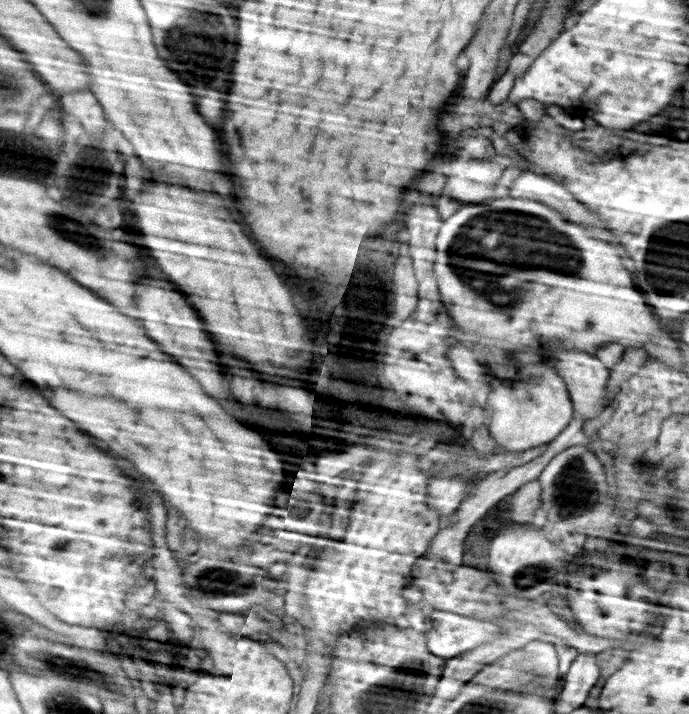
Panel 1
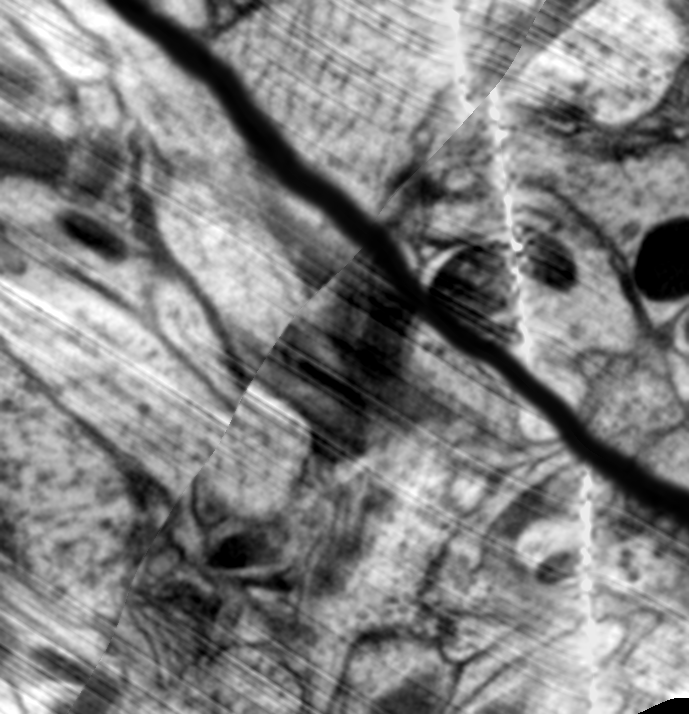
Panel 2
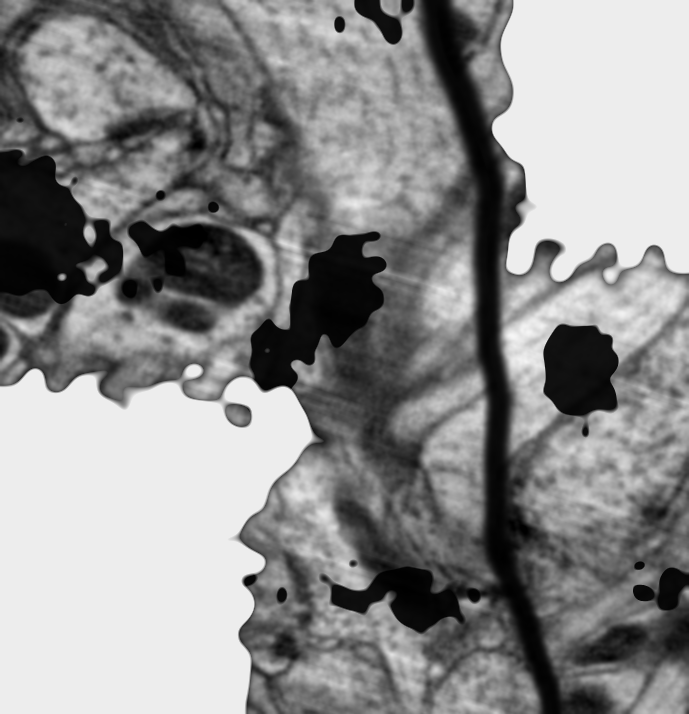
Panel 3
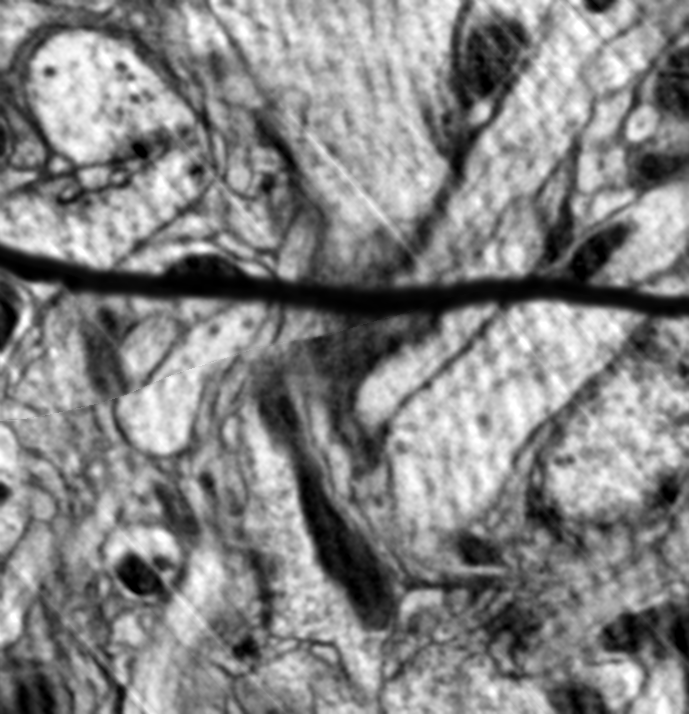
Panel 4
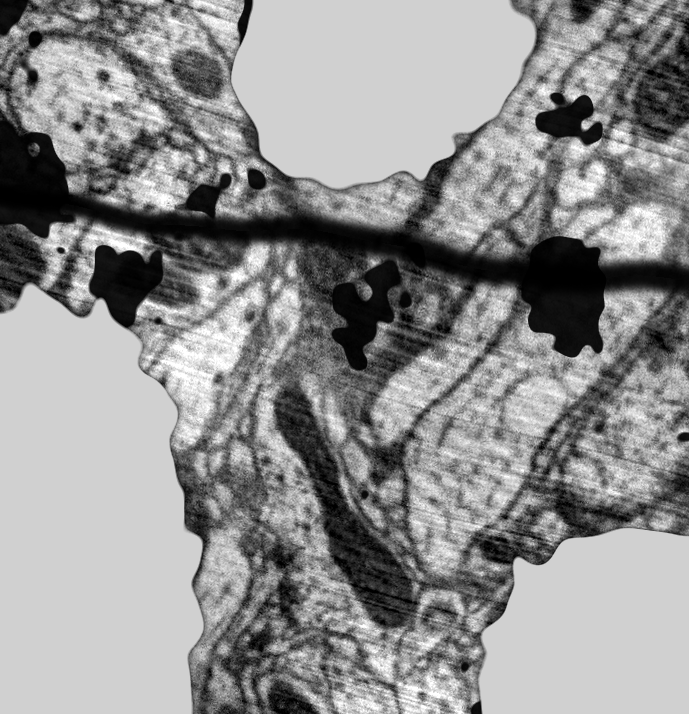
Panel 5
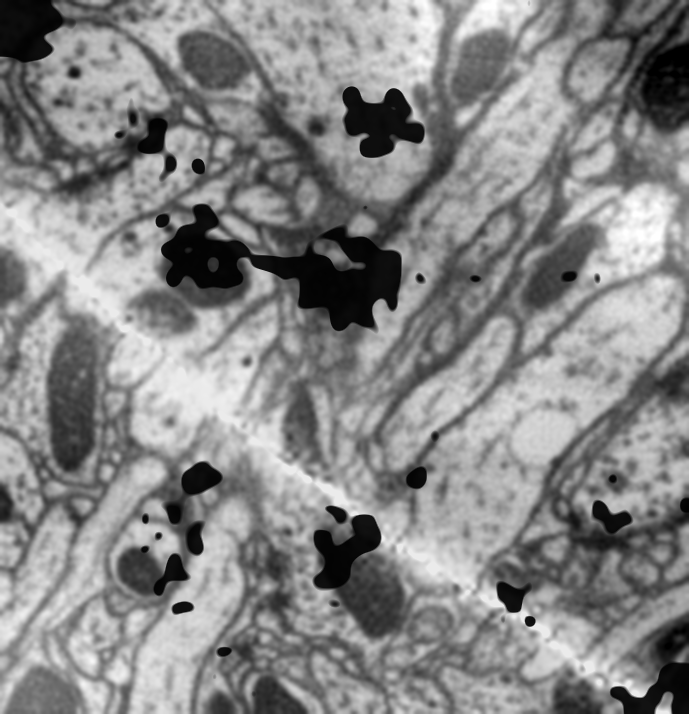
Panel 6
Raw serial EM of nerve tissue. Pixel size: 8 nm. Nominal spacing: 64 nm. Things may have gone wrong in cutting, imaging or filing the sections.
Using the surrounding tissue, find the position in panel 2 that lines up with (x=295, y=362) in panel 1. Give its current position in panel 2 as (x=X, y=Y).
(x=330, y=320)

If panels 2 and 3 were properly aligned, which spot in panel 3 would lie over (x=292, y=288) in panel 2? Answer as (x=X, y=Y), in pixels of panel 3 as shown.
(x=438, y=274)

